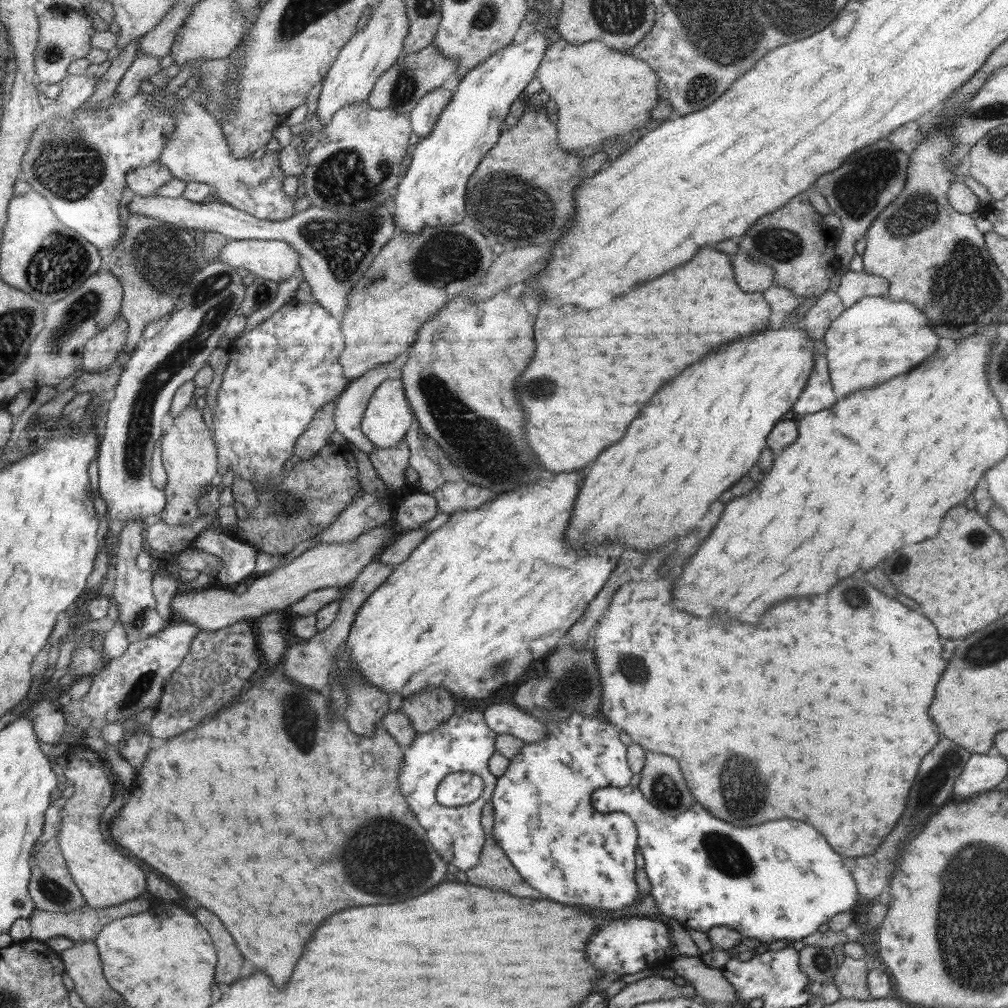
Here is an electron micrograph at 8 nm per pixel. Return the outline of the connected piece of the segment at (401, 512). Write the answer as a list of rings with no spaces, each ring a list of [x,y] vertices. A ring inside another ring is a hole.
[[[428,493],[405,494],[398,503],[395,518],[402,528],[420,529],[439,513],[437,500]]]

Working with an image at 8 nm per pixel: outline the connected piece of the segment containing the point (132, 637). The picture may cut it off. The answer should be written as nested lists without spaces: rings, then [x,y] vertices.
[[[142,517],[131,518],[128,522],[122,522],[122,525],[117,542],[114,545],[114,572],[110,576],[110,578],[114,578],[114,589],[110,598],[116,603],[119,622],[121,622],[126,633],[128,642],[132,643],[157,636],[161,630],[167,627],[169,622],[162,618],[161,614],[158,614],[157,602],[152,590],[153,577],[159,568],[157,568],[156,563],[147,570],[140,570],[137,565],[137,556],[144,546],[144,532],[146,531]]]

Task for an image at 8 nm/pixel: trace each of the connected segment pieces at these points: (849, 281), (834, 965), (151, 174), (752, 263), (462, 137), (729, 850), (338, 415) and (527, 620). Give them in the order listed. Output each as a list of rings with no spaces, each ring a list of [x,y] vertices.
[[[850,270],[842,276],[837,294],[844,308],[850,308],[863,297],[886,297],[888,292],[889,283],[886,278]]]
[[[805,946],[799,951],[799,965],[812,982],[822,985],[833,980],[839,966],[834,949],[824,946]]]
[[[152,163],[126,173],[126,182],[136,195],[148,196],[156,195],[154,190],[170,182],[173,177],[168,167],[161,163]]]
[[[745,252],[736,253],[731,262],[734,266],[732,268],[734,280],[738,282],[740,290],[746,293],[764,293],[767,288],[770,288],[770,285],[773,285],[774,270]]]
[[[535,25],[524,43],[511,42],[506,48],[492,53],[482,64],[470,69],[459,82],[454,96],[440,113],[431,133],[415,144],[411,153],[412,161],[408,171],[397,186],[397,194],[392,197],[393,219],[398,232],[416,234],[428,226],[432,228],[451,227],[465,224],[467,182],[484,155],[499,141],[501,124],[508,116],[514,100],[525,96],[524,88],[537,77],[540,61],[548,48],[546,30],[548,26]]]
[[[630,784],[624,788],[598,788],[594,790],[594,794],[591,797],[592,804],[594,804],[594,808],[598,812],[604,814],[611,811],[624,812],[628,817],[634,819],[634,826],[637,826],[637,846],[640,847],[643,854],[645,860],[644,870],[652,886],[650,895],[656,901],[659,912],[662,915],[669,916],[670,919],[676,919],[678,922],[694,930],[707,932],[713,926],[727,926],[732,930],[738,931],[743,937],[761,940],[766,945],[772,941],[782,939],[794,942],[814,934],[818,931],[818,927],[821,924],[827,923],[835,914],[846,912],[847,910],[850,911],[860,898],[850,868],[842,864],[842,856],[836,854],[830,848],[830,844],[822,838],[822,834],[818,830],[814,830],[806,822],[798,822],[798,820],[774,820],[774,822],[764,822],[764,824],[752,826],[752,828],[750,826],[748,828],[746,826],[734,826],[714,817],[710,811],[702,807],[702,804],[697,801],[684,810],[684,812],[676,816],[668,816],[664,815],[659,809],[656,809],[654,804],[648,802],[639,788],[633,788]]]
[[[394,364],[372,367],[364,371],[362,376],[348,381],[337,400],[335,410],[335,427],[346,440],[353,442],[356,448],[363,453],[373,453],[375,444],[361,431],[361,420],[366,411],[373,392],[387,379],[388,374],[394,370]]]
[[[583,468],[572,472],[559,472],[550,480],[540,480],[538,484],[522,486],[520,490],[498,494],[498,497],[481,504],[478,508],[472,510],[459,510],[450,515],[450,519],[437,530],[432,531],[422,541],[420,546],[416,547],[410,556],[398,565],[389,570],[389,576],[386,580],[362,603],[362,606],[356,613],[352,623],[349,635],[344,644],[351,650],[351,664],[361,672],[365,681],[372,686],[377,686],[387,695],[399,694],[402,698],[419,694],[420,690],[426,690],[431,686],[443,686],[450,692],[456,692],[454,696],[466,698],[466,700],[486,700],[488,696],[498,692],[502,686],[508,682],[516,682],[534,660],[543,660],[546,658],[546,652],[550,652],[558,640],[565,636],[568,628],[576,622],[576,618],[581,617],[587,609],[589,602],[600,592],[607,582],[610,574],[622,554],[622,544],[602,543],[600,546],[588,546],[588,550],[570,550],[566,542],[566,526],[572,514],[573,504],[578,494],[578,488],[585,477]]]

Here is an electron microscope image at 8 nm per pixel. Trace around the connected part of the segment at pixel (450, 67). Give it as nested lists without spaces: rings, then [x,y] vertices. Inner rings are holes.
[[[431,42],[426,48],[418,52],[411,52],[409,55],[401,56],[390,69],[386,70],[374,85],[372,92],[367,98],[367,103],[376,110],[391,108],[402,114],[410,114],[415,107],[415,103],[431,90],[436,90],[442,83],[457,74],[460,68],[457,58],[446,58],[439,48]]]

